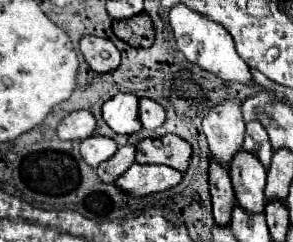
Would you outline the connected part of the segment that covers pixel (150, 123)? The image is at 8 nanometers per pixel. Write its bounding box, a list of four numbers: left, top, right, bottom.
[139,98,165,130]

